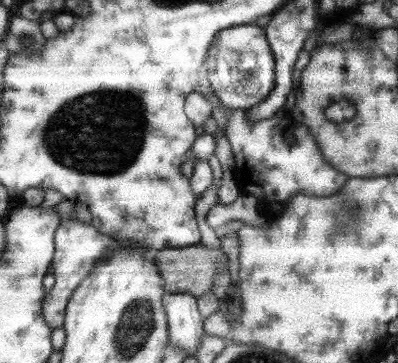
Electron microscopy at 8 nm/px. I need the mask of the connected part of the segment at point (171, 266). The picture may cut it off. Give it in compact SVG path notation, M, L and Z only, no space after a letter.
M199 241L190 246L165 248L153 252L153 261L159 265L166 280L167 293L188 293L197 300L212 291L218 269L227 267L227 256L222 248L208 248Z

